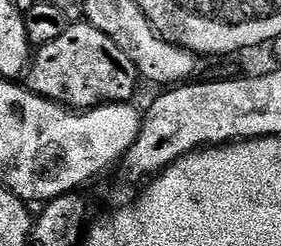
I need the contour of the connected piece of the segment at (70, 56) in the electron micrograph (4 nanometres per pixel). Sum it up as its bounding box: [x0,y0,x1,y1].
[26,22,138,110]

